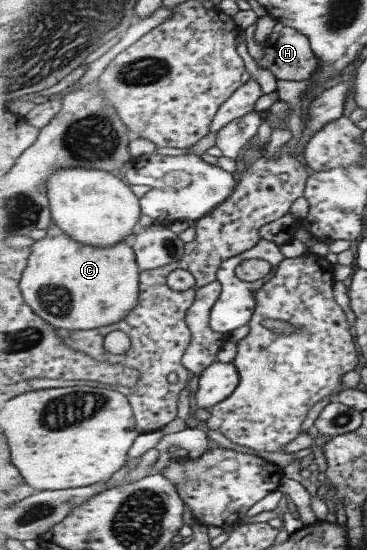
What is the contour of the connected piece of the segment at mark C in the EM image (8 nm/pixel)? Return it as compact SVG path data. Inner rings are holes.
M138 226L134 235L114 247L92 247L62 235L38 239L31 245L27 268L21 279L26 303L47 323L67 331L94 330L123 321L141 298L141 267L133 239L148 228Z

